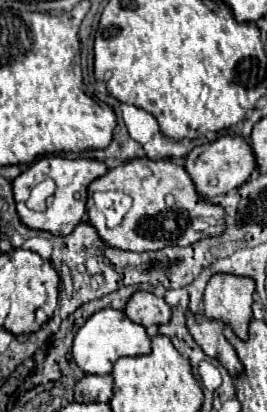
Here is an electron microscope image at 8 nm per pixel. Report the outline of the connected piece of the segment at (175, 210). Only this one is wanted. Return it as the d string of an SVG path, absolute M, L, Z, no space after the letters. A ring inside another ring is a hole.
M134 159L110 169L108 173L92 181L88 187L86 213L88 223L96 229L96 233L108 247L128 251L158 251L170 245L186 247L194 241L210 235L220 235L224 231L224 211L218 205L206 203L206 199L196 193L194 183L184 167L178 167L166 159ZM96 191L122 191L132 197L132 207L116 227L108 227L106 217L94 207L92 195Z

